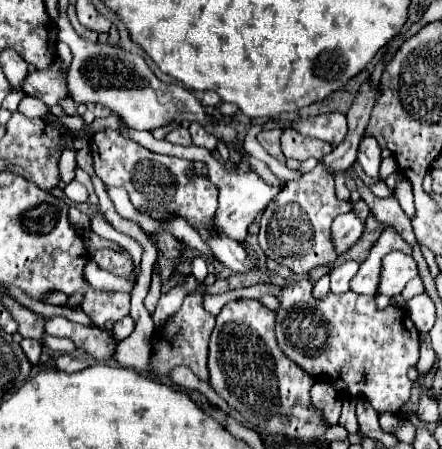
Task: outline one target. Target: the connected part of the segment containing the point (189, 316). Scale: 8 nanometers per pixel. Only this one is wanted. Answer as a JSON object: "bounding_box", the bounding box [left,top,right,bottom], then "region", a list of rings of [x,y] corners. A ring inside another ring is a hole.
{"bounding_box":[150,292,214,382],"region":[[[204,292],[188,294],[184,298],[180,312],[174,318],[170,318],[164,328],[154,332],[150,366],[158,378],[166,378],[174,366],[188,366],[200,380],[204,380],[204,382],[208,380],[206,358],[208,358],[208,338],[214,328],[214,316],[210,316],[202,308],[202,298],[204,298]]]}

